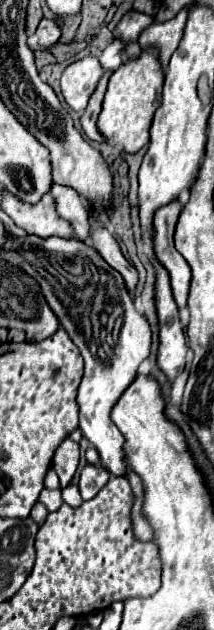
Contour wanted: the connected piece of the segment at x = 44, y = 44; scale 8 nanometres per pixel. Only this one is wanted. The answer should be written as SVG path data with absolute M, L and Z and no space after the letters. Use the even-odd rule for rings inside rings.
M41 20L39 28L37 28L37 38L39 38L39 46L41 48L49 48L53 44L59 42L59 36L61 36L61 30L59 30L59 24L55 20Z

